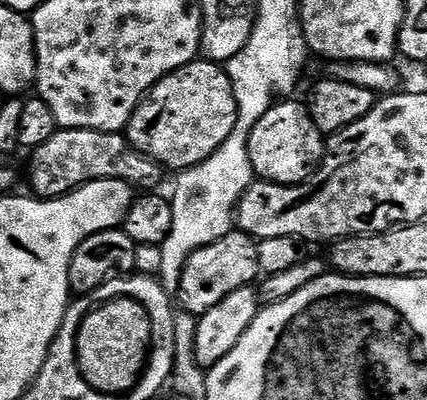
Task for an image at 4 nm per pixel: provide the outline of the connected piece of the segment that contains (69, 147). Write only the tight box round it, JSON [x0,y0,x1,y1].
[29,128,164,200]

